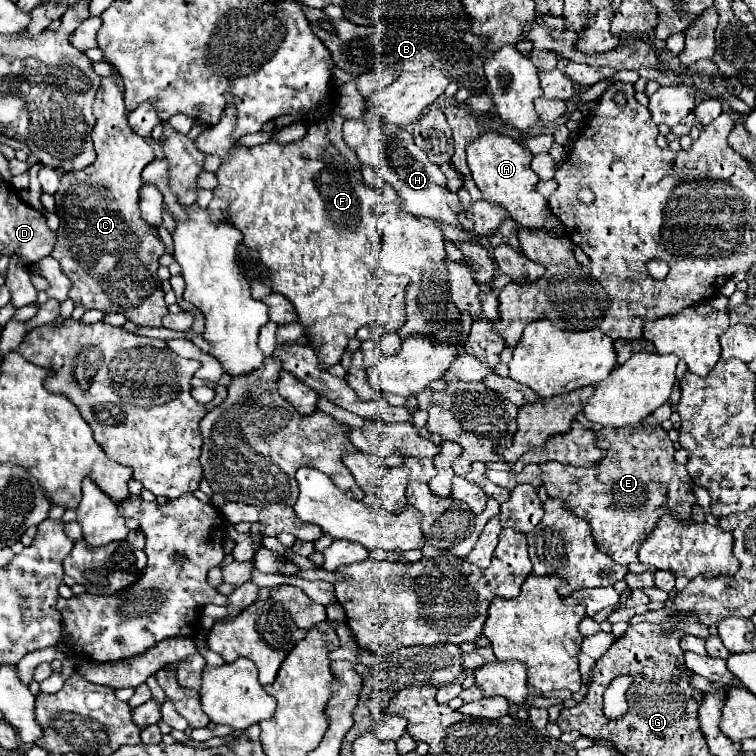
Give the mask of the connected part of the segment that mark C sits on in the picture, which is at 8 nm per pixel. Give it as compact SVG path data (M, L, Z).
M114 68L114 74L112 76L106 76L106 78L102 78L102 82L100 82L100 88L98 88L98 94L96 94L96 100L94 100L94 118L96 118L96 126L94 126L94 132L92 132L92 140L94 140L94 150L96 150L96 162L94 164L90 164L90 166L86 166L86 168L82 168L82 170L78 170L78 172L64 172L62 174L62 188L56 192L56 214L58 214L58 218L60 218L60 226L58 226L58 240L56 240L56 246L54 246L54 252L52 252L52 256L60 262L60 266L62 266L62 270L64 270L64 274L70 278L70 282L72 282L72 290L70 290L70 298L74 300L74 304L82 304L84 308L98 308L98 310L102 310L102 312L122 312L130 322L134 322L134 324L140 324L140 326L152 326L152 328L160 328L162 326L162 318L164 316L168 316L168 304L164 302L164 292L162 292L162 280L158 278L158 274L156 274L156 270L158 270L158 258L166 252L166 248L164 248L164 244L162 244L162 240L160 240L160 236L156 234L156 230L150 226L150 224L146 224L144 220L142 220L142 216L140 216L140 188L142 188L142 176L140 176L140 172L142 172L142 168L146 166L146 164L150 164L152 160L154 160L154 150L152 150L152 146L146 142L146 138L142 138L142 136L136 136L136 132L132 132L132 128L130 128L130 124L128 124L128 114L130 114L130 110L126 108L126 104L124 104L124 92L120 90L120 84L118 84L118 76L120 76L120 72L118 72L118 68Z

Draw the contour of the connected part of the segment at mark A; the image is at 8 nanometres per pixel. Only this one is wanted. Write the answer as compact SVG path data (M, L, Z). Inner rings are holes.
M488 130L468 144L466 154L470 174L488 202L504 206L520 226L544 228L544 220L548 218L548 204L536 190L538 176L530 170L532 154L520 140L500 134L496 130Z

